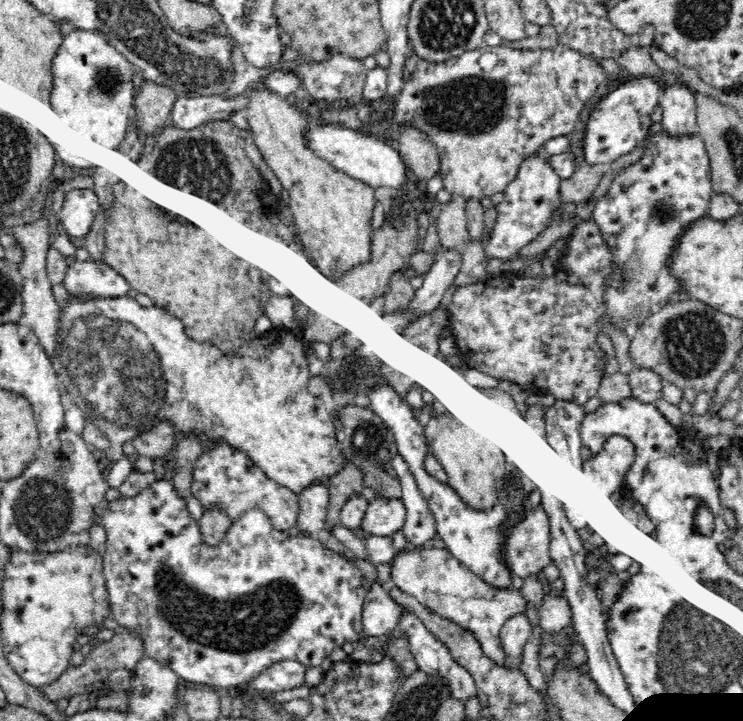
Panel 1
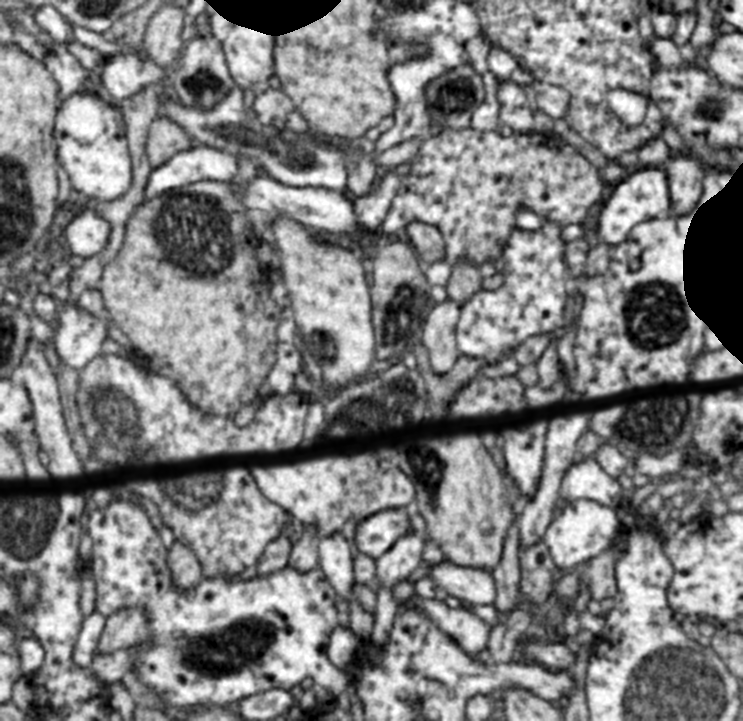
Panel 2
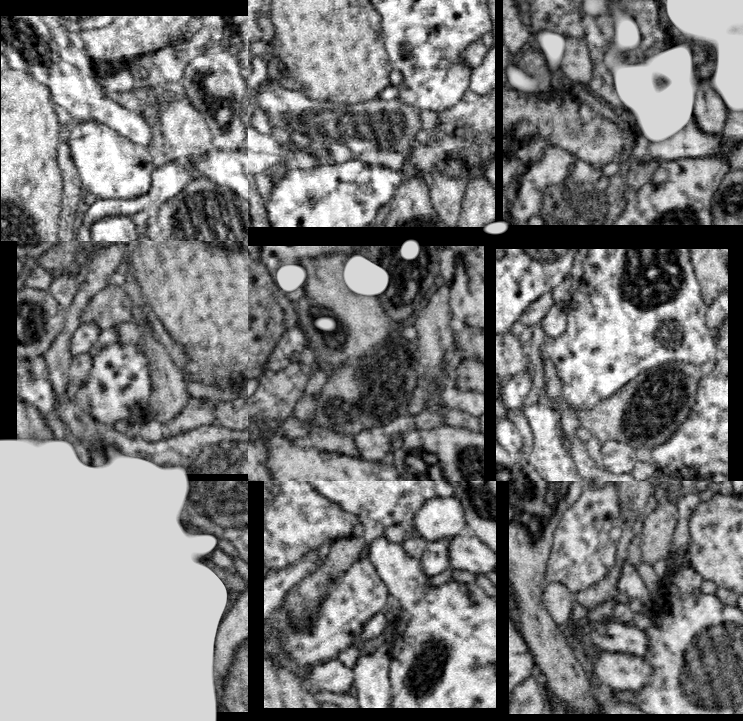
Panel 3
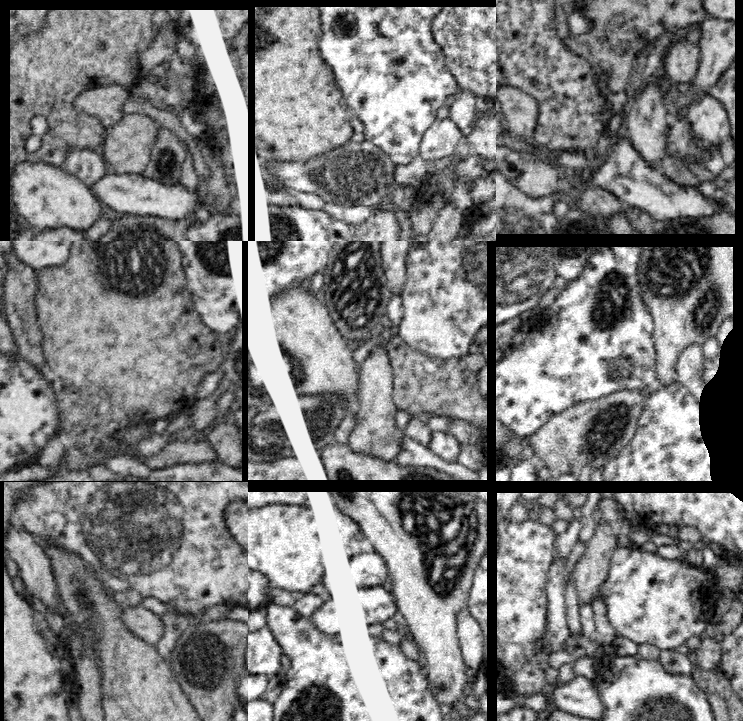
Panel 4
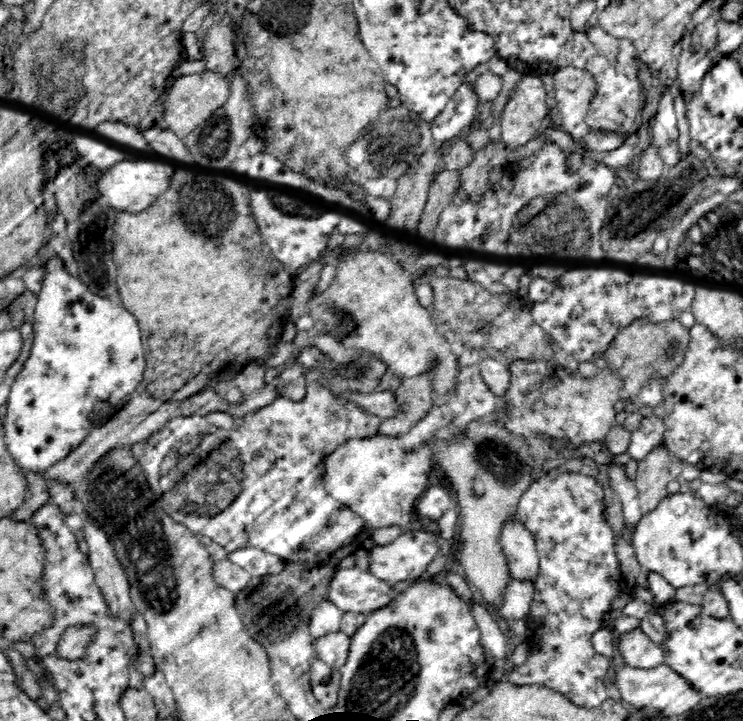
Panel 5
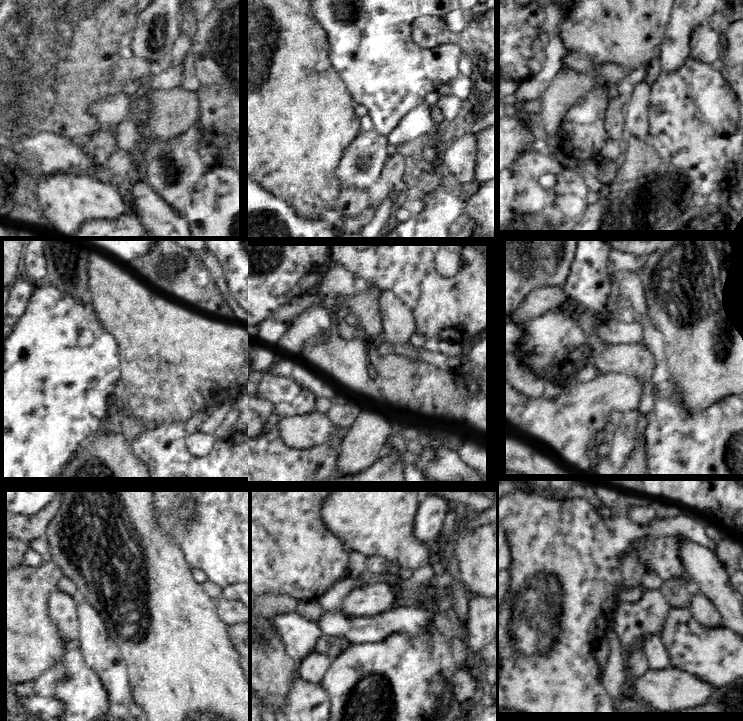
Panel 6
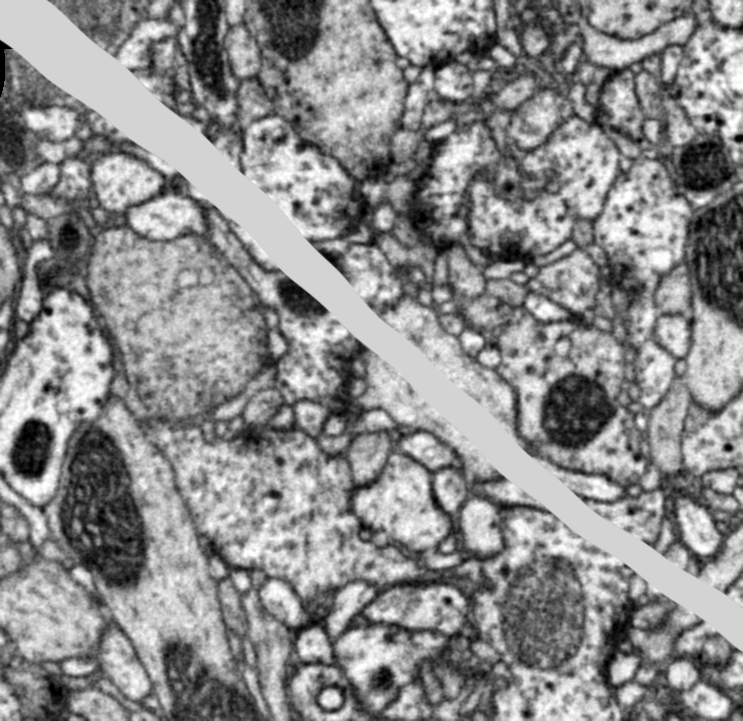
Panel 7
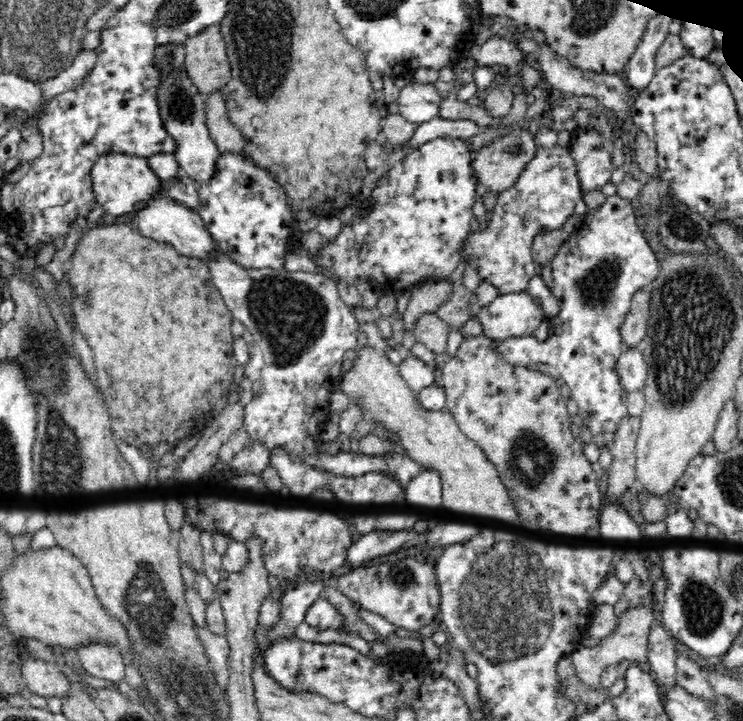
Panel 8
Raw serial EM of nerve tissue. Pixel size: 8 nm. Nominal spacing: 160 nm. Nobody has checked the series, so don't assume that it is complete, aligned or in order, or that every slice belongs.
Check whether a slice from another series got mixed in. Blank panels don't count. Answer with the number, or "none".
none

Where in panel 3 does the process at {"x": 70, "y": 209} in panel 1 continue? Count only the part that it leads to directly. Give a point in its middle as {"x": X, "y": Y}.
{"x": 112, "y": 234}

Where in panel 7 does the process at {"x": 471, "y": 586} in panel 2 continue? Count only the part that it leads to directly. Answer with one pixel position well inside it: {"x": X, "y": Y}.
{"x": 351, "y": 600}

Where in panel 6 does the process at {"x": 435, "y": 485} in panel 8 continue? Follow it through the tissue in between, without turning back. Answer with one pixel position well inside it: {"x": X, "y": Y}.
{"x": 432, "y": 517}

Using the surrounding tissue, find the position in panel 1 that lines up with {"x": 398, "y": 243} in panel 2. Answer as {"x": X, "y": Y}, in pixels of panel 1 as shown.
{"x": 403, "y": 163}

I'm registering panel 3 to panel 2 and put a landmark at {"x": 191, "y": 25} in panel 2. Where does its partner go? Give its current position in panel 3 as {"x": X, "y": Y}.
{"x": 195, "y": 29}

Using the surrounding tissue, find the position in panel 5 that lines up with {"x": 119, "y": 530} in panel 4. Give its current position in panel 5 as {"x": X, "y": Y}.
{"x": 189, "y": 482}

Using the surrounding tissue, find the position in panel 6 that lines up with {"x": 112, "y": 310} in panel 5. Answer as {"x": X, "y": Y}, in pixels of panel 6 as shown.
{"x": 93, "y": 329}

